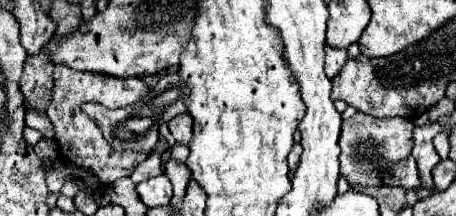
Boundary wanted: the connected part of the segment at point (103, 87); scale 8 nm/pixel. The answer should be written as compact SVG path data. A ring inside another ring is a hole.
M56 65L54 67L54 95L52 95L52 105L48 107L46 115L54 125L60 157L62 159L66 157L66 161L72 161L78 167L92 171L92 175L102 185L108 185L120 177L128 177L134 169L134 163L138 165L144 159L128 159L124 157L124 153L116 153L102 137L96 123L92 123L90 117L82 111L82 105L88 101L96 101L96 103L102 103L104 107L116 109L116 107L126 107L126 105L136 103L146 93L148 93L148 87L138 77L112 77L112 75L84 73L84 71L74 71L70 67Z

